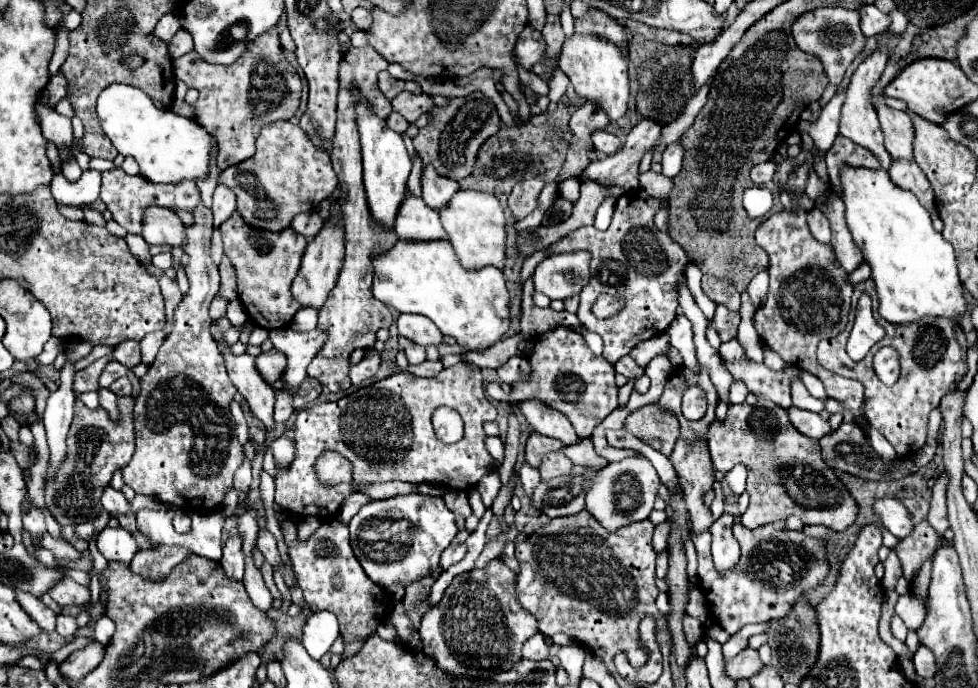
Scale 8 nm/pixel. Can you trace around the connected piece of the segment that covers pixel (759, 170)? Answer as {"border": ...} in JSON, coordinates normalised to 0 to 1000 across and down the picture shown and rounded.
{"border":[[[783,234],[783,237],[777,237],[769,246],[769,263],[773,269],[783,269],[789,263],[789,254],[793,249],[793,240],[789,234]]]}

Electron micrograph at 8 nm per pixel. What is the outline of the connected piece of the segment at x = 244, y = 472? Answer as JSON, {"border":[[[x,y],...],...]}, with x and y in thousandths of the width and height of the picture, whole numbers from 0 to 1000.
{"border":[[[249,667],[247,679],[241,685],[241,690],[239,690],[239,708],[241,708],[243,719],[252,717],[249,711],[256,708],[256,670],[254,667]]]}

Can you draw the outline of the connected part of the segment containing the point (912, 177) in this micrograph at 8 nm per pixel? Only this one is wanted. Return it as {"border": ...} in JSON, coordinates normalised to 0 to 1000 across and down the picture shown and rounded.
{"border":[[[918,231],[918,234],[912,234],[910,246],[908,246],[912,263],[922,272],[922,275],[930,275],[935,278],[935,283],[939,286],[939,292],[953,310],[953,324],[955,324],[955,333],[963,336],[963,321],[955,304],[955,281],[953,281],[953,272],[947,260],[947,254],[943,251],[943,246],[939,243],[937,234],[926,234],[926,231]]]}

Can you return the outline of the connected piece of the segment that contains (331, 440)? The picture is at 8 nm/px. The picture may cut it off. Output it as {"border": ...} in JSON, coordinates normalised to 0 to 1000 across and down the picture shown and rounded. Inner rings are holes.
{"border":[[[468,528],[462,533],[452,536],[442,551],[421,548],[413,542],[399,545],[391,554],[384,554],[378,563],[368,565],[366,571],[352,574],[350,580],[342,586],[325,586],[315,594],[309,594],[303,606],[303,661],[301,670],[294,679],[282,676],[282,731],[301,754],[309,751],[327,751],[327,754],[339,754],[339,749],[346,746],[348,731],[360,717],[360,705],[344,705],[331,714],[331,705],[321,690],[321,670],[327,656],[342,653],[362,670],[362,702],[364,705],[380,705],[380,702],[393,702],[393,699],[419,699],[419,702],[452,702],[452,705],[466,705],[466,711],[483,711],[495,690],[507,685],[509,673],[507,667],[497,656],[495,650],[495,612],[507,609],[507,589],[501,586],[495,574],[495,557],[493,557],[493,536],[485,528]],[[450,589],[460,589],[464,597],[470,600],[474,612],[474,638],[466,647],[454,647],[450,638],[446,638],[442,626],[442,600]],[[313,737],[323,737],[315,749]]]}

